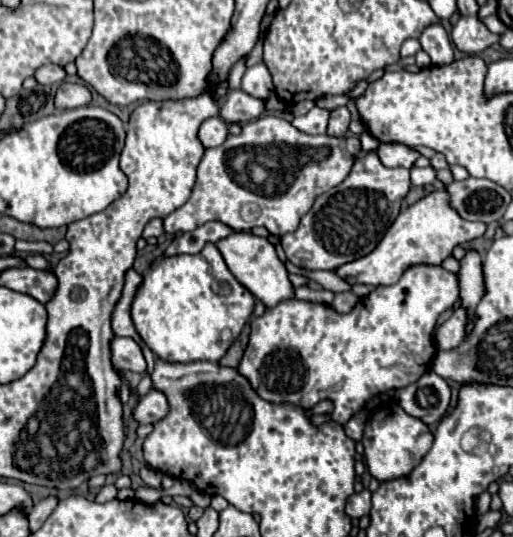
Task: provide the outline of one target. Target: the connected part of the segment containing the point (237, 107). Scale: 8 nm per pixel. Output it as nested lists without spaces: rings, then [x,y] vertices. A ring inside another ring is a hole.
[[[234,89],[224,105],[220,107],[220,117],[226,123],[248,123],[258,119],[262,113],[266,113],[266,101],[256,99],[242,89]]]

